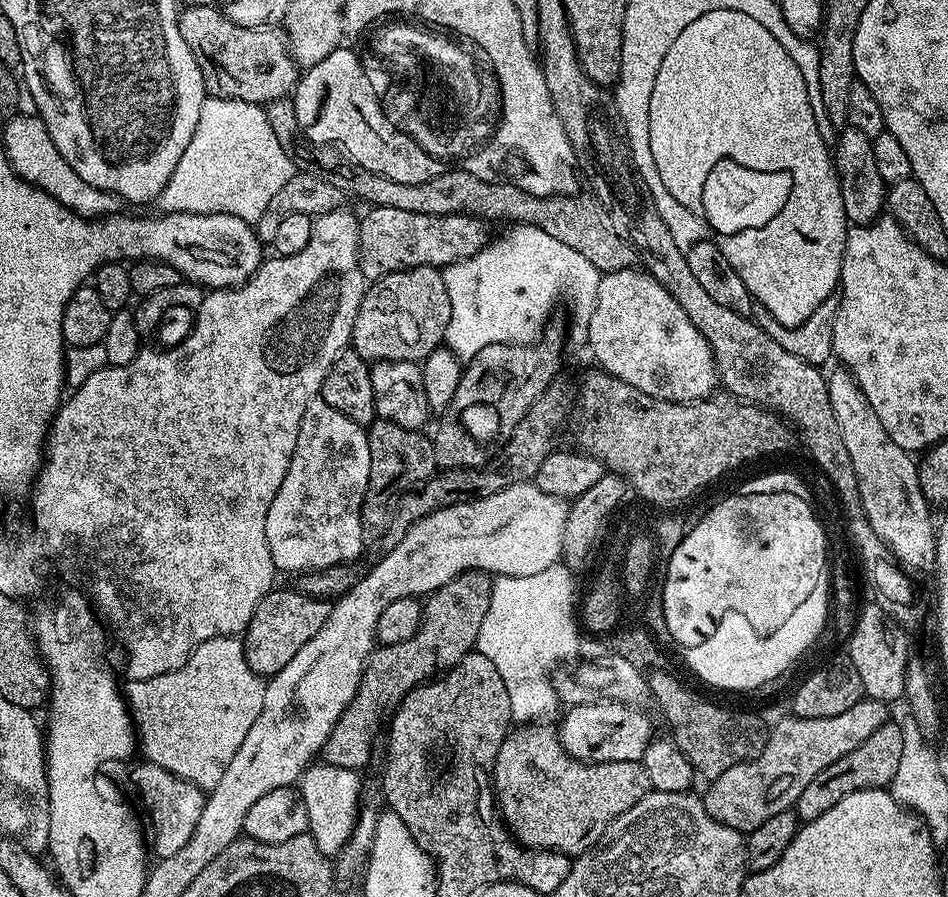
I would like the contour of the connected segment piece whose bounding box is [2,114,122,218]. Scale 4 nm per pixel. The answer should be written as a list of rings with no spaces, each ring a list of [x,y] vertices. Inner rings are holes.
[[[16,114],[5,124],[8,125],[4,128],[2,151],[7,154],[14,171],[28,184],[39,186],[44,192],[50,193],[59,204],[65,204],[67,208],[77,212],[80,216],[103,218],[121,211],[122,201],[119,196],[111,196],[109,192],[98,190],[94,186],[90,186],[90,182],[82,182],[82,178],[78,178],[78,174],[74,174],[70,162],[66,162],[66,158],[62,158],[62,154],[58,154],[58,146],[54,146],[48,133],[48,127],[39,115]]]

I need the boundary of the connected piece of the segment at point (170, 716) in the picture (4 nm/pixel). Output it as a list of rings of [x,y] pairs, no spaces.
[[[215,636],[202,642],[192,651],[186,666],[178,670],[158,674],[158,678],[149,680],[128,680],[126,703],[132,714],[139,751],[144,751],[143,759],[160,767],[168,764],[168,740],[180,740],[180,752],[176,752],[176,744],[172,744],[172,772],[201,790],[211,790],[212,780],[216,781],[216,776],[221,776],[220,768],[226,770],[226,766],[230,766],[228,756],[234,758],[232,752],[238,754],[236,744],[242,746],[240,740],[245,740],[244,732],[250,734],[250,726],[258,722],[265,683],[265,677],[250,670],[243,639],[235,636]]]

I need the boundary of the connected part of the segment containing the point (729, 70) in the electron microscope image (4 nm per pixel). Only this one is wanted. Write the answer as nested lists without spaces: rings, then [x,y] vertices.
[[[723,8],[710,10],[702,14],[702,18],[694,18],[694,22],[690,22],[690,26],[674,38],[670,50],[666,50],[666,58],[662,58],[662,66],[658,66],[658,78],[654,78],[654,91],[650,94],[650,150],[654,153],[654,166],[658,166],[658,174],[666,190],[670,190],[672,197],[680,203],[701,204],[703,220],[714,233],[722,254],[726,254],[726,262],[734,266],[734,274],[742,278],[753,301],[766,306],[766,310],[770,310],[782,326],[793,328],[806,322],[806,318],[810,318],[810,314],[826,302],[829,294],[837,291],[850,225],[846,210],[842,210],[842,190],[840,179],[836,177],[834,156],[829,145],[824,143],[822,134],[818,134],[818,122],[814,122],[814,110],[810,106],[810,94],[806,90],[802,70],[798,70],[794,58],[786,54],[786,46],[782,46],[782,42],[766,30],[766,26],[750,18],[750,14],[742,14],[742,10]]]

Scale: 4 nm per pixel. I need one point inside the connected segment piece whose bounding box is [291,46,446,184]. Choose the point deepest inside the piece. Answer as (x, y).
(335, 103)

